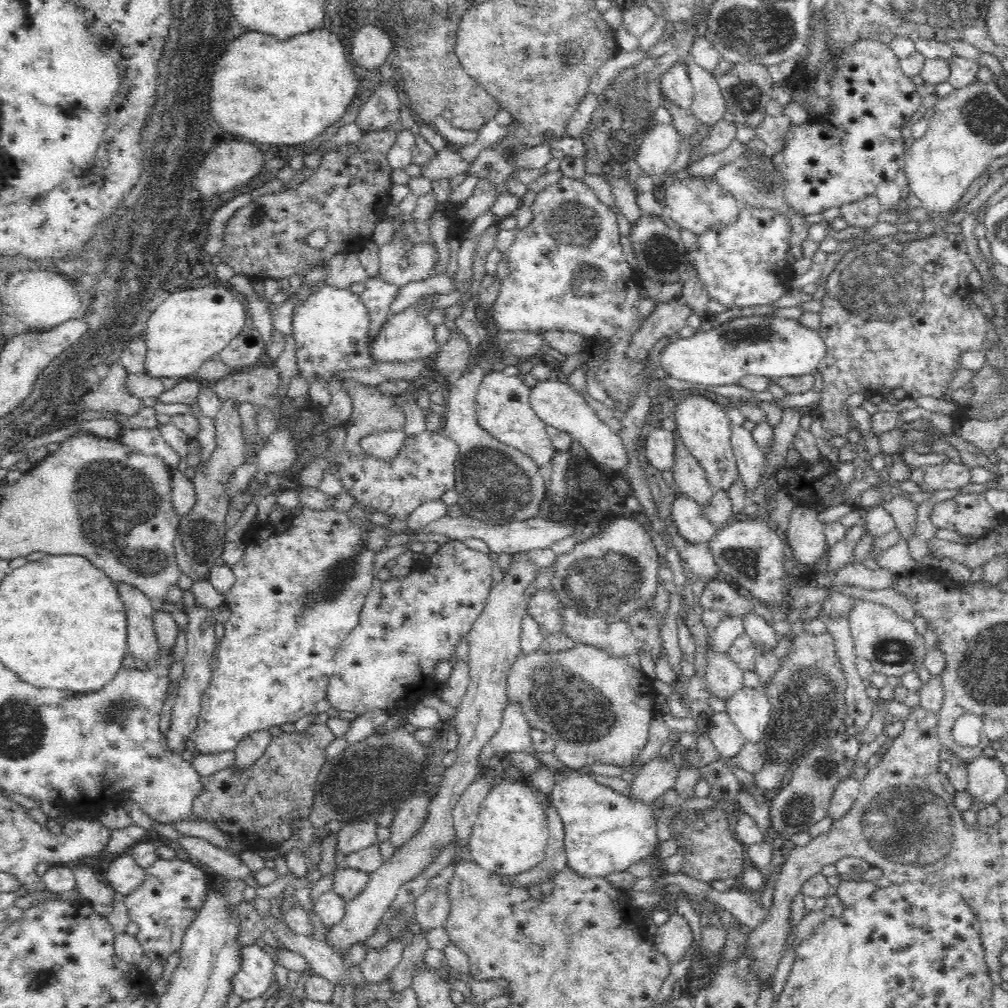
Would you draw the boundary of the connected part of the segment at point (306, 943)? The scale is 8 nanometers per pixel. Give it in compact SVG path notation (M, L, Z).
M256 895L253 905L257 913L263 916L267 928L276 935L282 946L304 956L310 964L313 974L326 977L334 986L342 985L345 989L345 986L350 982L350 976L342 956L336 954L324 940L302 933L294 933L285 921L280 921L272 915L270 912L272 904L266 898Z

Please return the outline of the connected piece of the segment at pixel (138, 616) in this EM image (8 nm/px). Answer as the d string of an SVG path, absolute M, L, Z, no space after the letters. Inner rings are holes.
M117 584L128 619L128 651L144 663L158 662L160 652L154 629L155 604L130 584Z

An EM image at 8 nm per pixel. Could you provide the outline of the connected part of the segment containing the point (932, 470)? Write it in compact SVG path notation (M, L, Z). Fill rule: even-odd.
M948 461L923 467L925 482L934 490L960 489L971 482L971 468L963 463L956 464L954 461Z

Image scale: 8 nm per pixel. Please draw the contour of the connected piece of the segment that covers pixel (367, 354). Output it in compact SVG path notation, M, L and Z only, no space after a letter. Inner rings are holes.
M322 284L321 287L315 293L312 293L311 295L309 295L306 298L306 300L299 303L299 305L294 308L291 325L293 330L292 335L294 337L294 340L297 346L297 349L296 349L297 367L298 367L298 372L300 372L302 376L306 378L308 386L311 382L319 381L319 380L316 380L317 378L322 379L328 384L331 380L336 379L332 374L334 374L338 370L357 369L365 366L368 367L376 363L375 360L371 357L371 344L375 340L368 340L369 324L370 324L370 317L368 314L368 309L364 306L364 303L361 301L361 298L359 297L359 295L354 294L350 288L348 289L336 288L332 285Z

